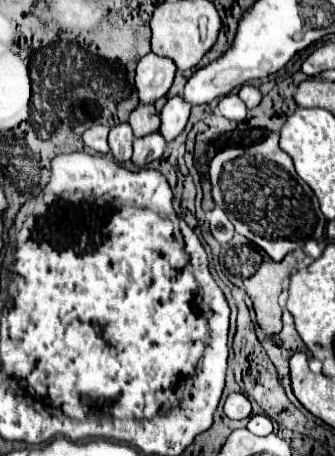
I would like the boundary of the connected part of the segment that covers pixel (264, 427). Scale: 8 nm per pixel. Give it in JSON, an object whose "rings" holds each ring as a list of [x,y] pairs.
{"rings":[[[252,416],[248,422],[248,430],[256,436],[268,436],[272,432],[272,422],[268,416]]]}

